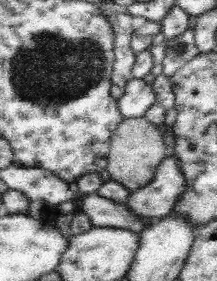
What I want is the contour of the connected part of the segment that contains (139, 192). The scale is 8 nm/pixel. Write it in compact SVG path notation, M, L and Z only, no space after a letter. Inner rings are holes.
M168 155L157 170L156 177L145 188L139 188L131 191L121 183L110 179L99 188L96 193L101 194L101 197L109 198L117 203L126 203L131 211L140 215L142 219L148 221L160 221L163 217L170 215L181 199L182 193L188 188L188 182L184 175L184 170L181 169L180 161L174 155Z

